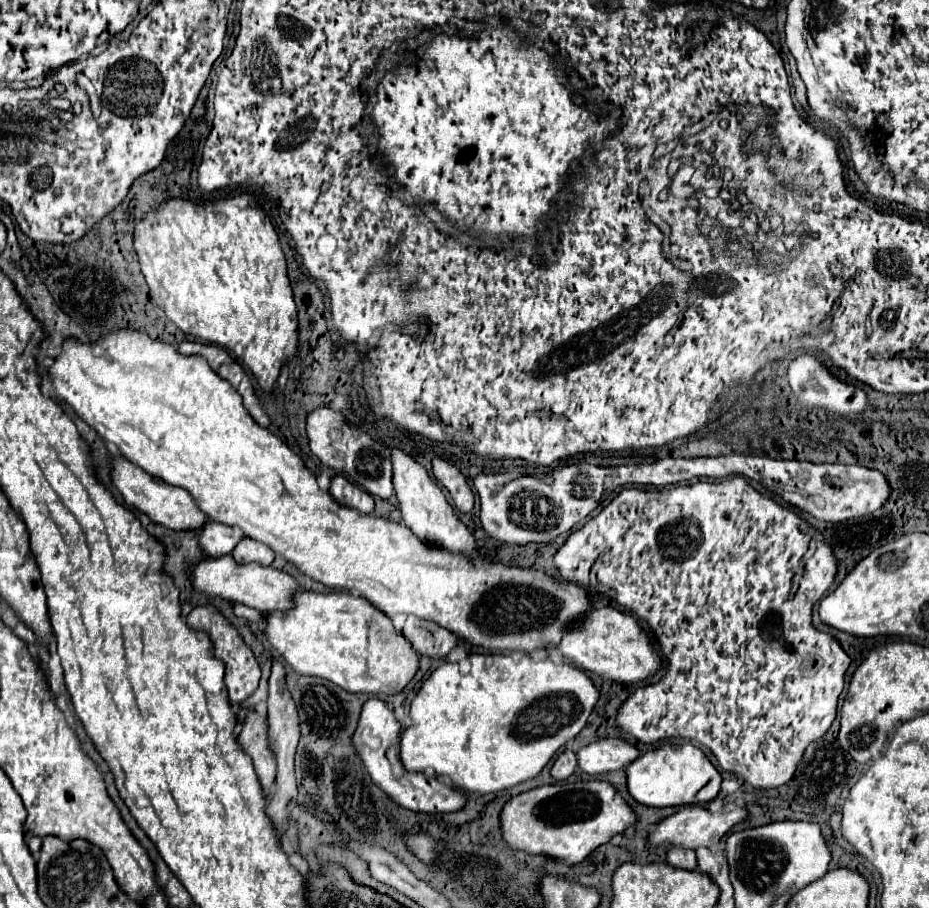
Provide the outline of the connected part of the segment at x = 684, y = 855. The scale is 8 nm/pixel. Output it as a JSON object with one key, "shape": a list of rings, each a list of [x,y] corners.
{"shape":[[[671,847],[667,851],[667,863],[673,867],[679,867],[679,869],[697,869],[695,851],[685,849],[685,847]]]}

